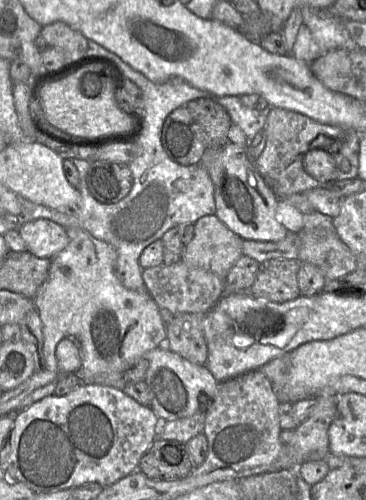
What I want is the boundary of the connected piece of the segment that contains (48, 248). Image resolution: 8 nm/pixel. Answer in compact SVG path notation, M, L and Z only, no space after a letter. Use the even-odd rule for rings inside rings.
M36 219L23 224L18 232L29 253L51 259L69 243L66 228L49 219Z

